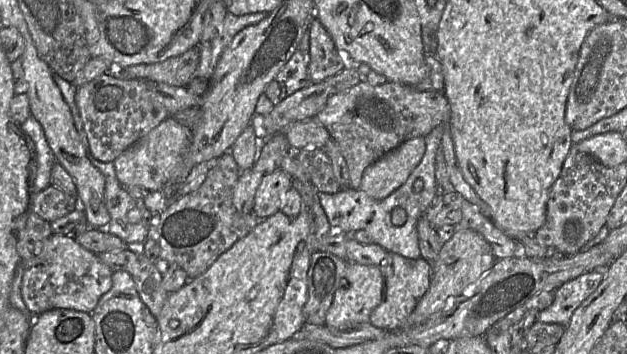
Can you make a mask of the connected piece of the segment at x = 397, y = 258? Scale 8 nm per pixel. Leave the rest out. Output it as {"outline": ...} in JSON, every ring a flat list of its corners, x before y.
{"outline":[[351,235,346,242,346,253,346,260,349,263,376,266,383,276,381,302,371,312,369,323,382,330,397,331,402,329,417,303,430,286,432,264,422,258,409,259,403,257,375,243,360,244]]}

